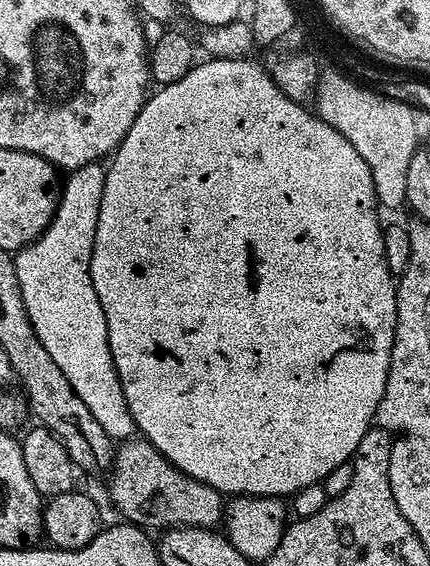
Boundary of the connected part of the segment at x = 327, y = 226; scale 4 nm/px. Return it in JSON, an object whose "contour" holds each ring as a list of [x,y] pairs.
{"contour":[[[205,59],[205,64],[197,63],[177,84],[157,87],[145,99],[144,107],[140,109],[138,118],[134,118],[134,126],[130,126],[130,130],[124,135],[124,141],[111,157],[112,165],[110,163],[107,165],[104,174],[104,193],[100,203],[94,246],[88,261],[88,274],[91,291],[95,292],[96,300],[102,302],[102,310],[106,314],[110,354],[120,379],[122,394],[126,398],[126,406],[136,423],[136,432],[155,446],[179,472],[210,486],[215,492],[227,494],[229,497],[275,496],[288,498],[293,493],[302,490],[303,487],[323,482],[326,474],[330,474],[330,470],[334,470],[334,466],[349,463],[356,455],[358,442],[362,442],[366,430],[373,427],[376,411],[382,402],[382,394],[386,390],[386,378],[390,370],[390,358],[396,337],[397,281],[393,277],[390,266],[386,266],[384,228],[382,223],[380,224],[379,214],[376,213],[378,201],[374,190],[374,178],[370,174],[370,166],[366,166],[362,154],[358,154],[358,150],[354,150],[354,146],[350,146],[350,142],[346,142],[346,138],[342,134],[338,134],[338,130],[334,130],[334,126],[327,124],[315,111],[307,112],[307,107],[303,103],[287,97],[273,83],[265,69],[260,66],[256,68],[255,62],[250,59]]]}

